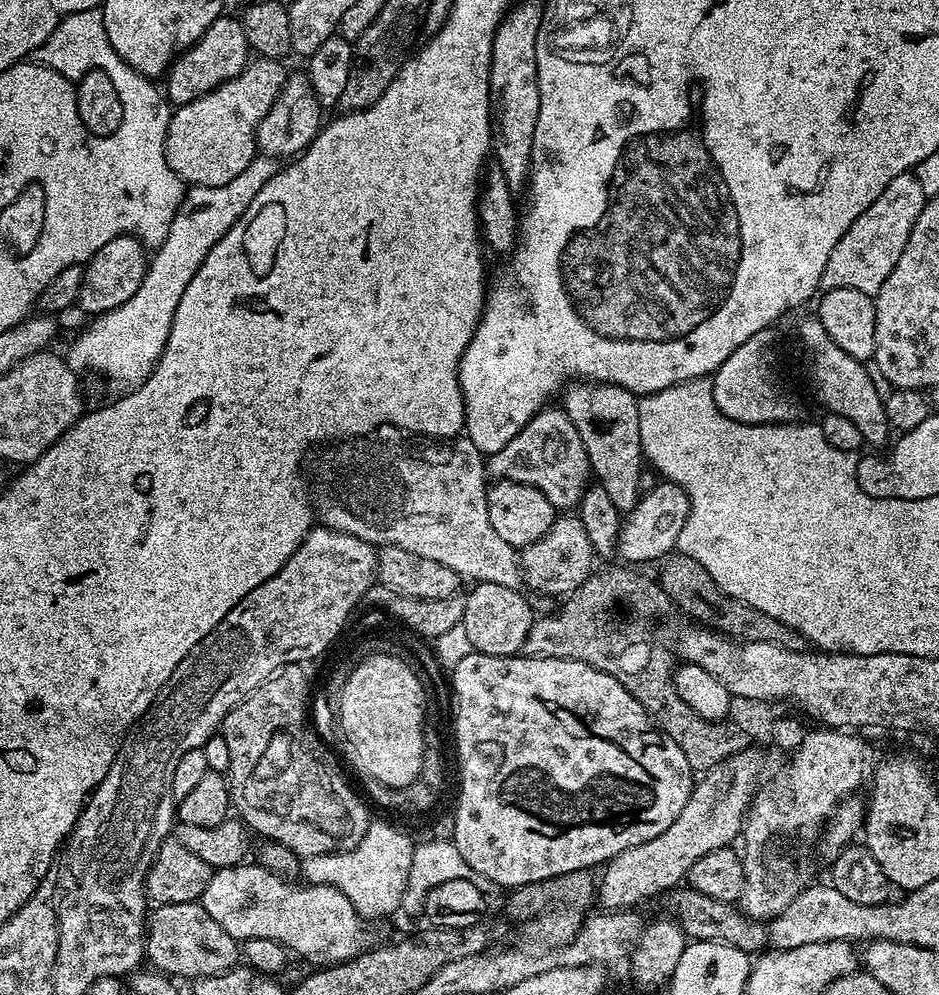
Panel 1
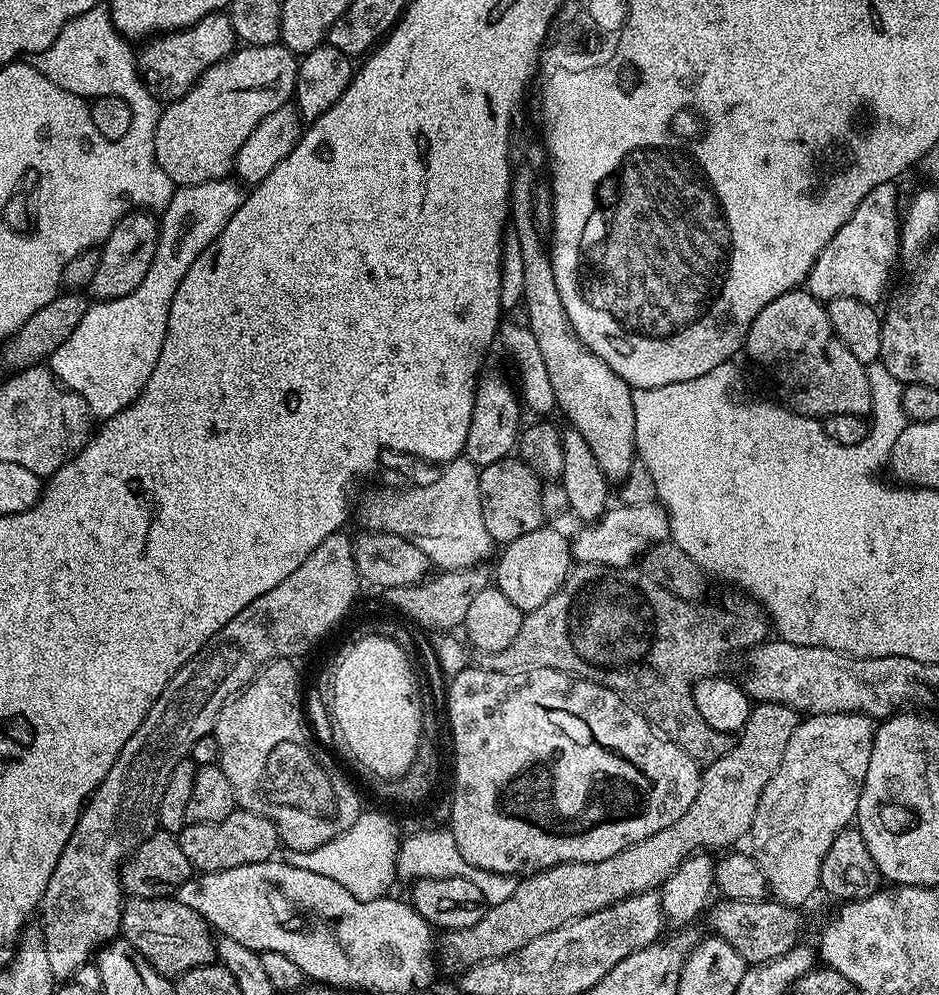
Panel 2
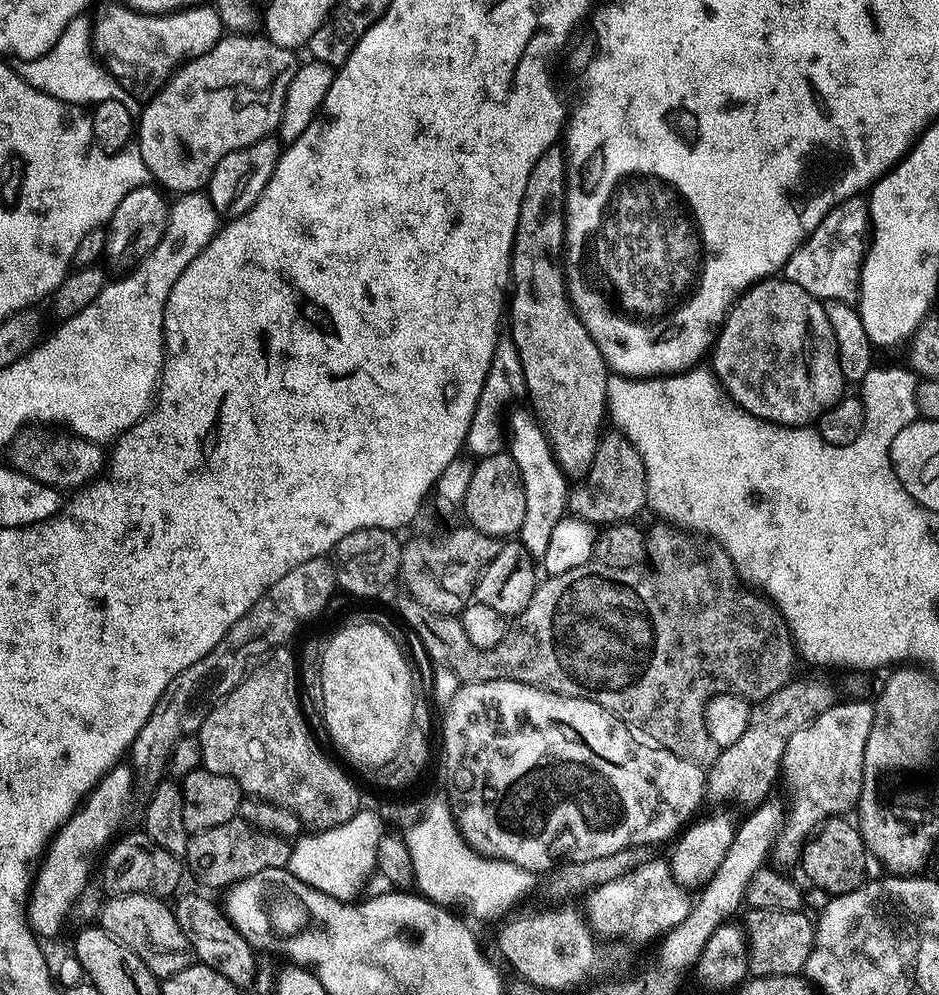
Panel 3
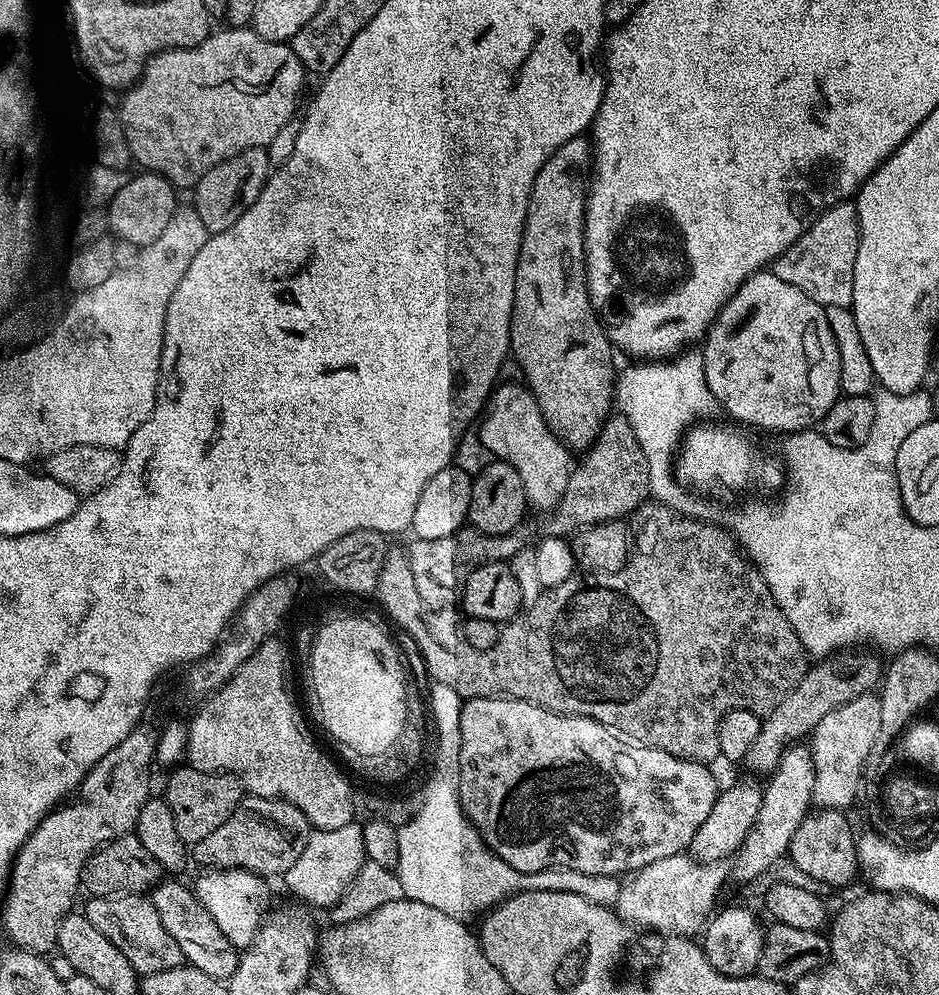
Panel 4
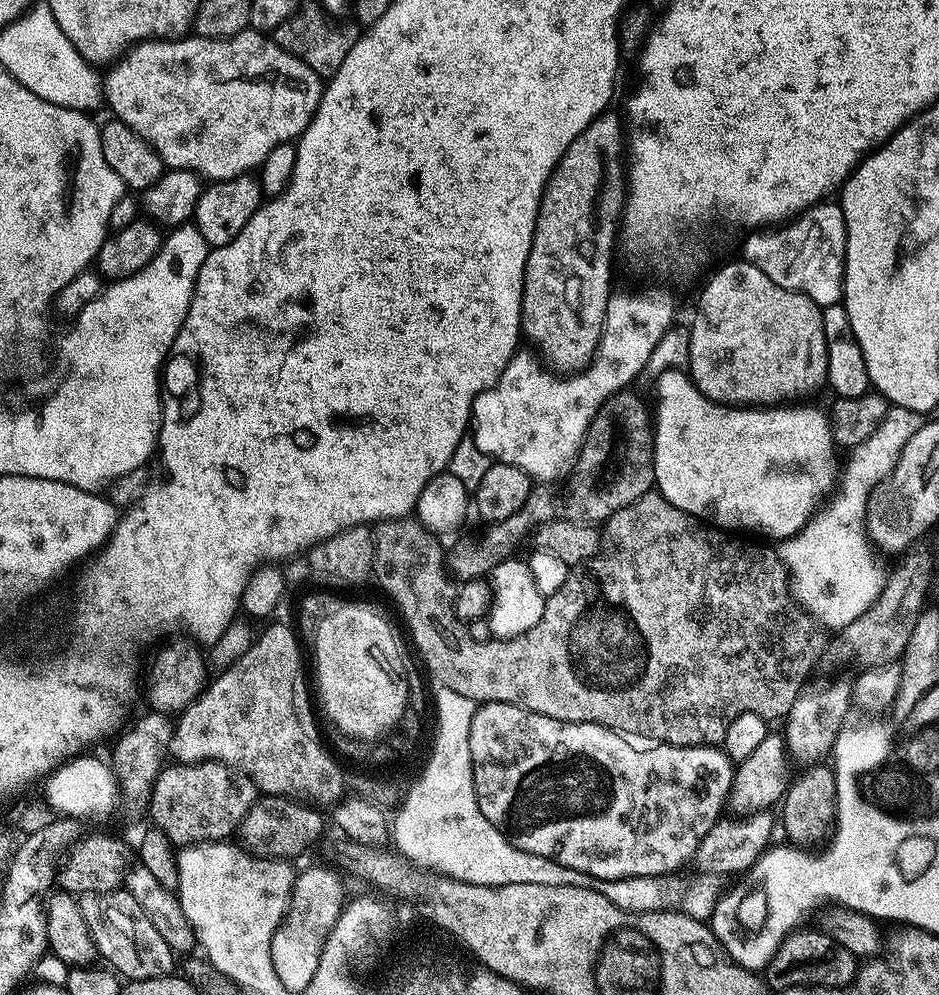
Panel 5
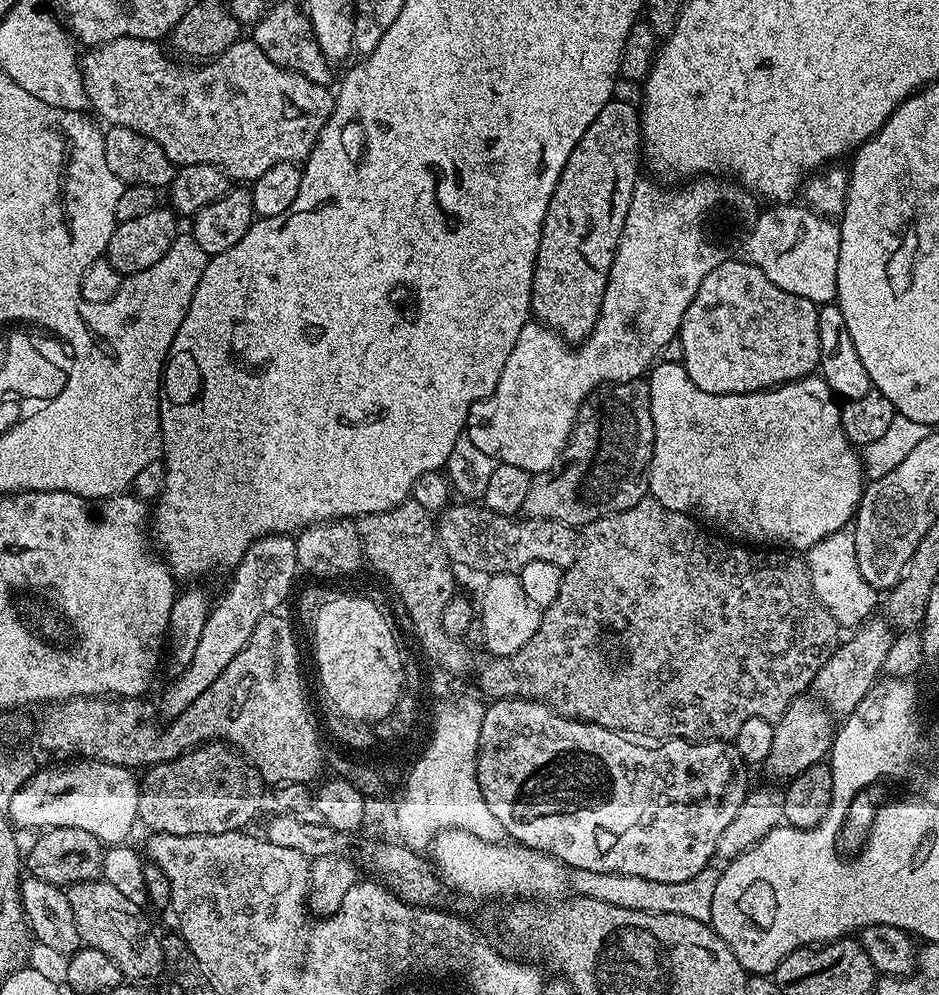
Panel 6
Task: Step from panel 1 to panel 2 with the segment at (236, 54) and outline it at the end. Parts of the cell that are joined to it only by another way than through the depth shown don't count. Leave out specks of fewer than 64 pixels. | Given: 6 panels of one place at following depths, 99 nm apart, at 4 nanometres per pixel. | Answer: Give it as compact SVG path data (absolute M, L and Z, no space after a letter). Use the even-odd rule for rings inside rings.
M223 11L214 12L202 18L189 28L179 32L169 32L149 39L144 49L138 52L138 67L144 85L160 102L181 100L189 90L195 88L196 81L210 66L222 62L232 55L238 44L238 37L231 18ZM149 43L149 44L148 44Z

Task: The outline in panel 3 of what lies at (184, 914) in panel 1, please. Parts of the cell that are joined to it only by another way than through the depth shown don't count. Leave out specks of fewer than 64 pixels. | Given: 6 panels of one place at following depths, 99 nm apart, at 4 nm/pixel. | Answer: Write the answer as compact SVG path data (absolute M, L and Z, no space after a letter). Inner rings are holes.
M137 892L125 896L112 896L105 902L98 920L99 927L107 930L114 938L118 938L118 942L132 948L134 954L142 958L144 965L157 978L178 974L178 970L188 967L194 960L192 943L186 938L182 926L178 926L175 911L164 904L167 903L161 897Z

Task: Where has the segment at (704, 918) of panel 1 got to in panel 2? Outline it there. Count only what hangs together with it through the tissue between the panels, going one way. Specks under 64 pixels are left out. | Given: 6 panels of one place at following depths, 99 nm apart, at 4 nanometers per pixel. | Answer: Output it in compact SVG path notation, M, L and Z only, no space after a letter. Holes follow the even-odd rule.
M773 898L738 902L737 900L717 899L707 909L708 924L721 940L730 942L745 965L765 964L790 949L797 947L800 936L800 912L795 907L782 905ZM717 903L717 904L716 904ZM716 904L716 905L715 905Z

